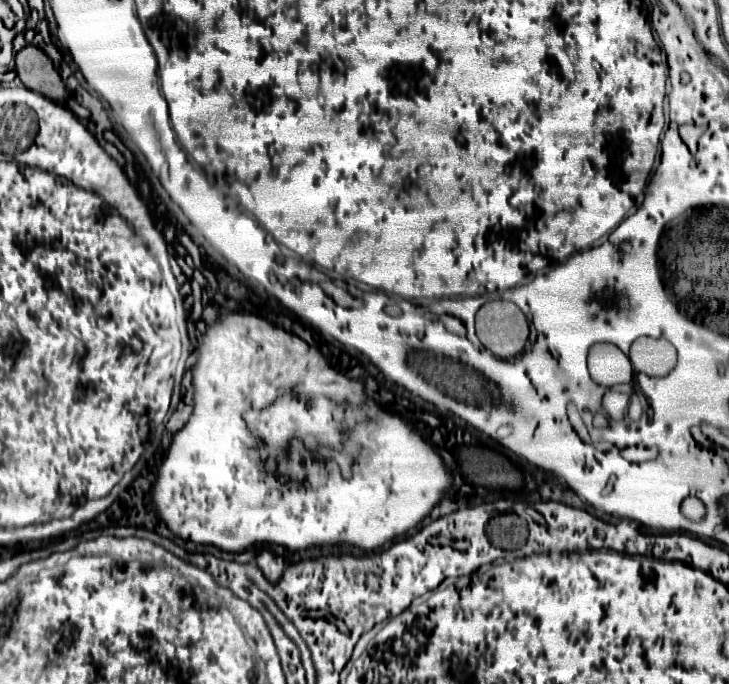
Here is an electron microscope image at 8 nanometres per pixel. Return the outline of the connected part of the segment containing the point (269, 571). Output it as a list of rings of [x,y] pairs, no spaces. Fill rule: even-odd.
[[[260,550],[260,554],[256,556],[256,564],[270,582],[278,582],[284,572],[284,560],[280,556],[276,558],[276,554],[272,554],[270,550]]]

